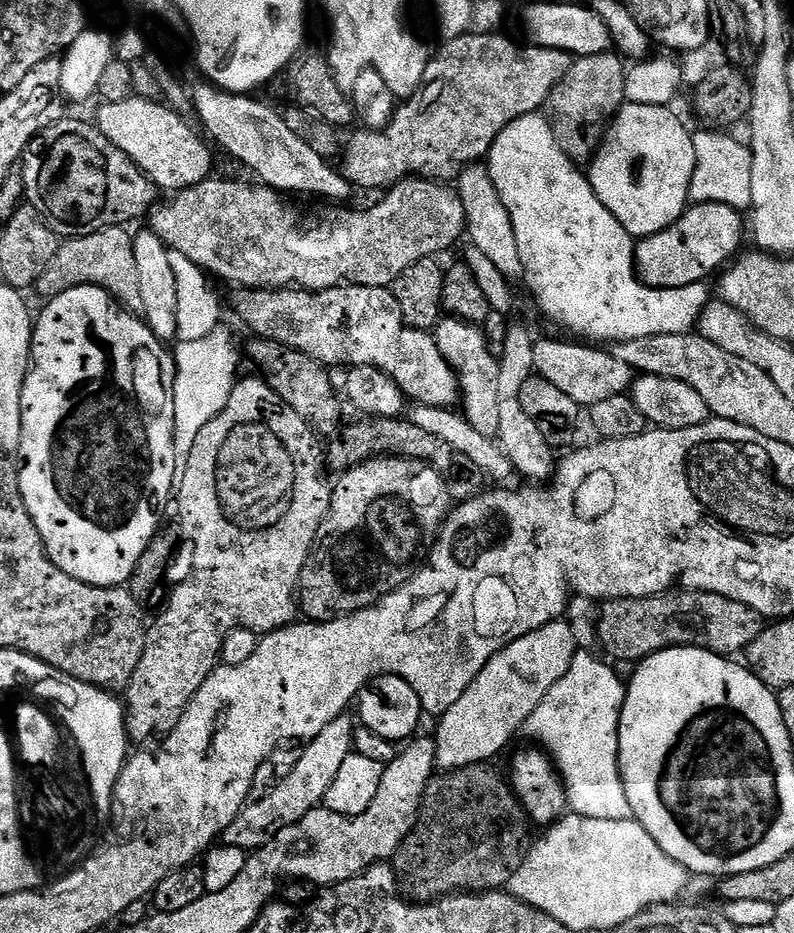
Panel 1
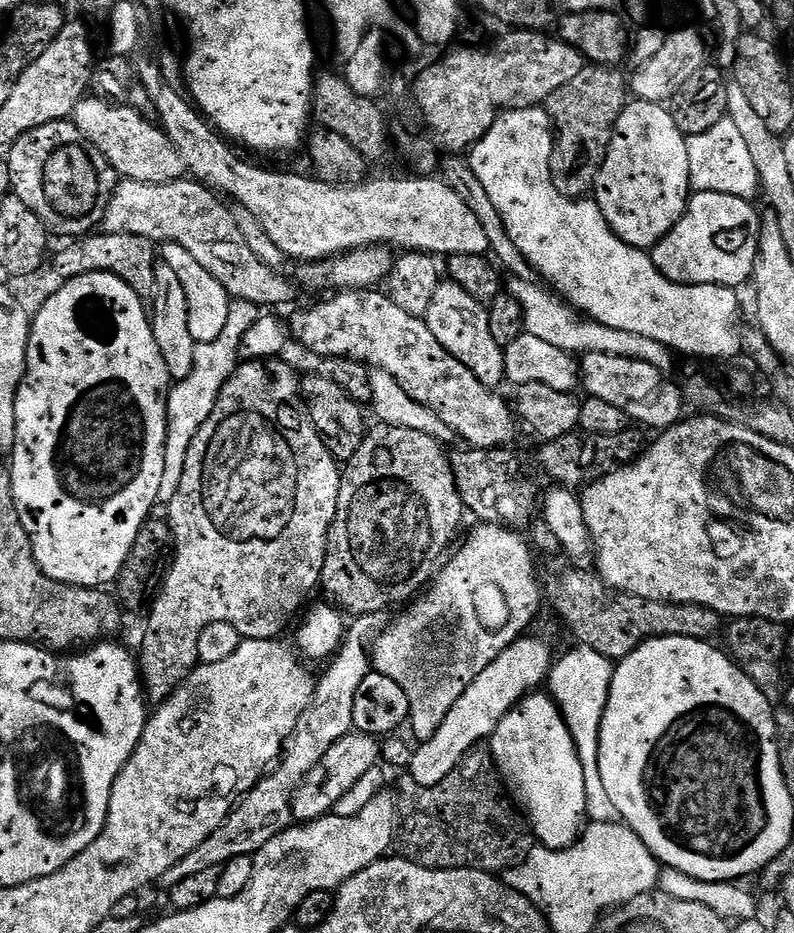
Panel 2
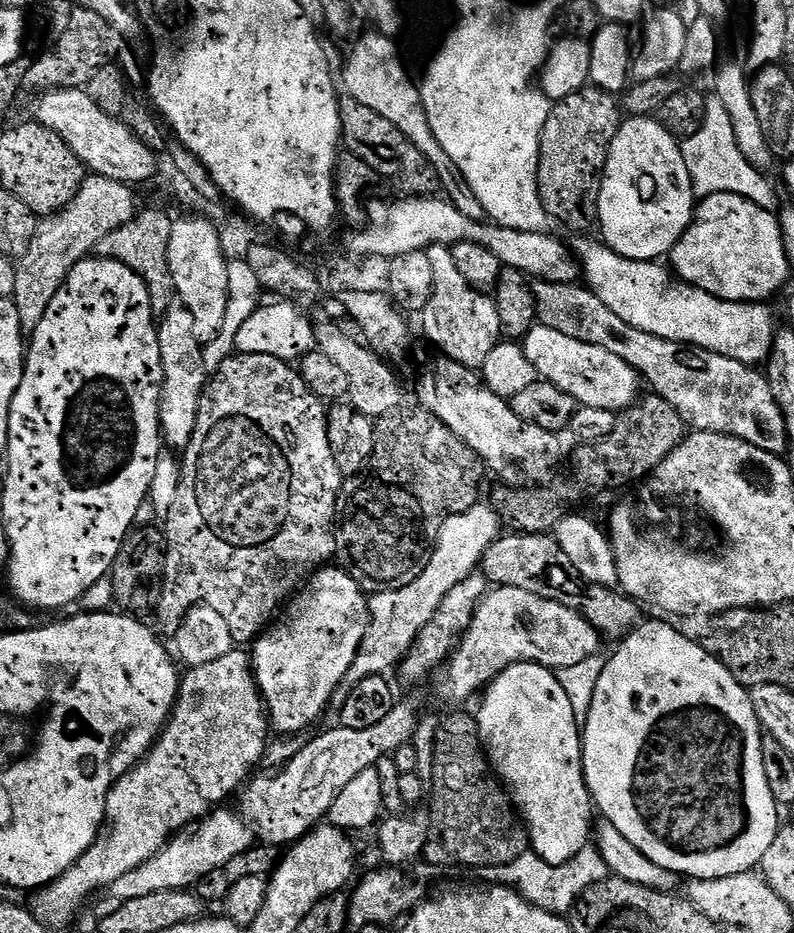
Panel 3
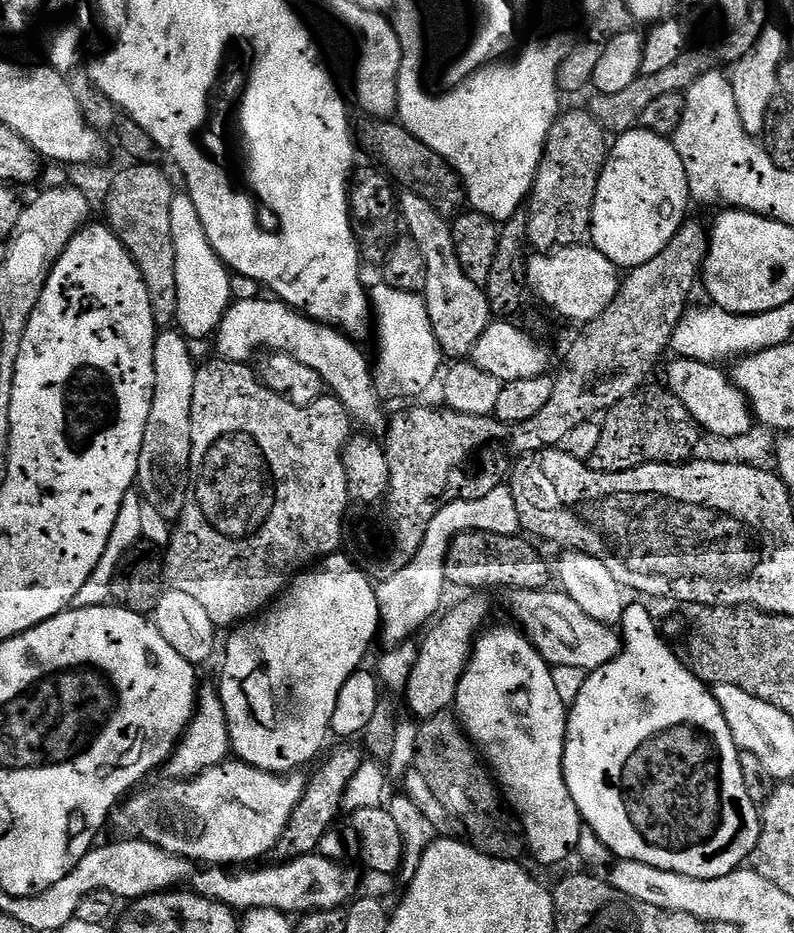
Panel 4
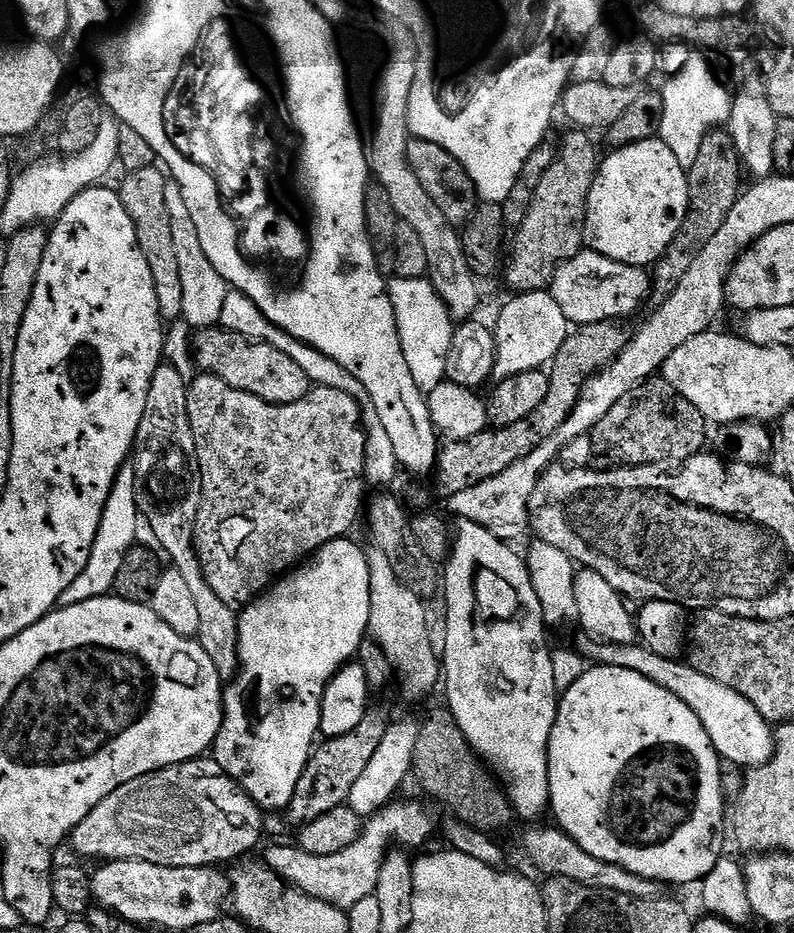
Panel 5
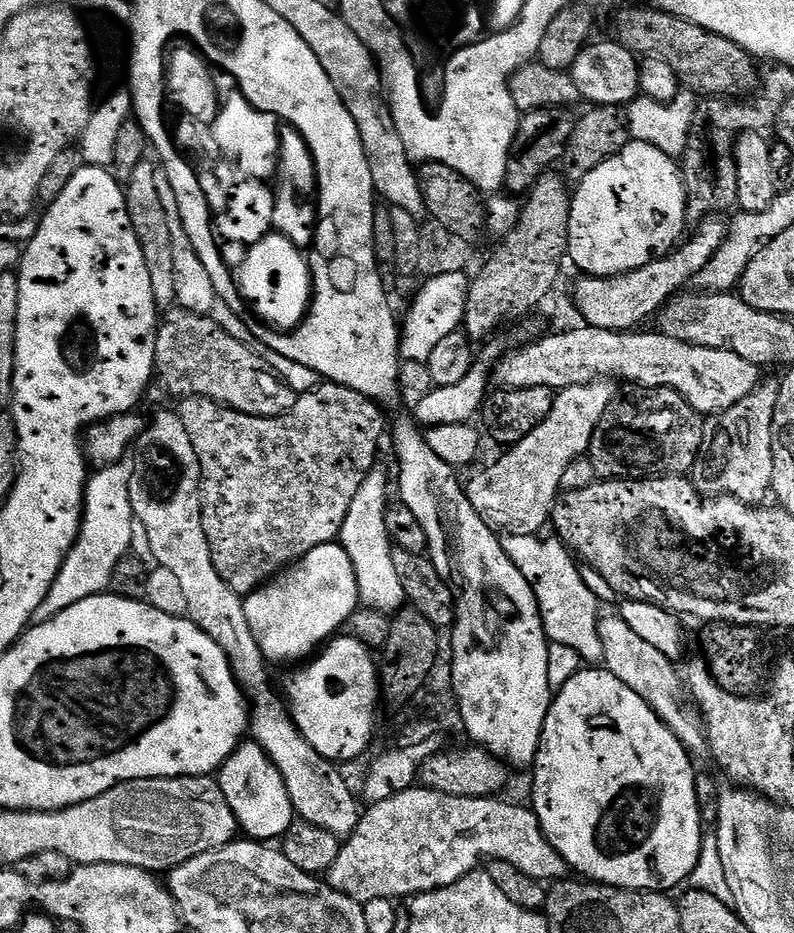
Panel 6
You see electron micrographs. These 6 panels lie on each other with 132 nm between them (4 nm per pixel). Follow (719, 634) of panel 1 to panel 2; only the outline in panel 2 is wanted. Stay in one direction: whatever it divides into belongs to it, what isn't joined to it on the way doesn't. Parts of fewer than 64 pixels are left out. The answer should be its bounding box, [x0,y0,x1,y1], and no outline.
[542,568,722,662]

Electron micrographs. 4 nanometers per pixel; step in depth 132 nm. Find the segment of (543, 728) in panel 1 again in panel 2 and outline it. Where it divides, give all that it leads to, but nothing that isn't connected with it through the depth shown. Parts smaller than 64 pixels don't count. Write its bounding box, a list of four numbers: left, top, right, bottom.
[546,646,620,823]

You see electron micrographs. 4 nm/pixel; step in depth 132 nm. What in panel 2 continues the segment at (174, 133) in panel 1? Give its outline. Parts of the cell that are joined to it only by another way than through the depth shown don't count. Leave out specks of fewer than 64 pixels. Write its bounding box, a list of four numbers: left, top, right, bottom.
[74,98,185,184]

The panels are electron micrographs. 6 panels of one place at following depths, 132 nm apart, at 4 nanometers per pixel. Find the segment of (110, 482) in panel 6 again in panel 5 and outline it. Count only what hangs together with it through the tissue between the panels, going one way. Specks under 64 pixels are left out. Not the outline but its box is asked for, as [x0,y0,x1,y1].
[60,479,137,605]

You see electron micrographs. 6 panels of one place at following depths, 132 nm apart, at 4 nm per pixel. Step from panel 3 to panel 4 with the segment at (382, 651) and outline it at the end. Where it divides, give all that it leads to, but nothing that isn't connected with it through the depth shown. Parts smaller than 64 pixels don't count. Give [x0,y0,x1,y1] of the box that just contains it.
[375,486,520,646]

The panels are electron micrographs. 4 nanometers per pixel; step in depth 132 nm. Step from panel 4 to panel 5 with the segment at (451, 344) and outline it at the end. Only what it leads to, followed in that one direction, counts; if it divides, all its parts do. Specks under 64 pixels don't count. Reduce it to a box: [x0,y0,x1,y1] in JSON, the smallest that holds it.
[368,132,480,322]

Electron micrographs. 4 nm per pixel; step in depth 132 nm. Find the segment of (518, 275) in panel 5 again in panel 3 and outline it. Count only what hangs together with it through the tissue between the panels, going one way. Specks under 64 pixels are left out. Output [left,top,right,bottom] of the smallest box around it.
[538,86,622,234]

